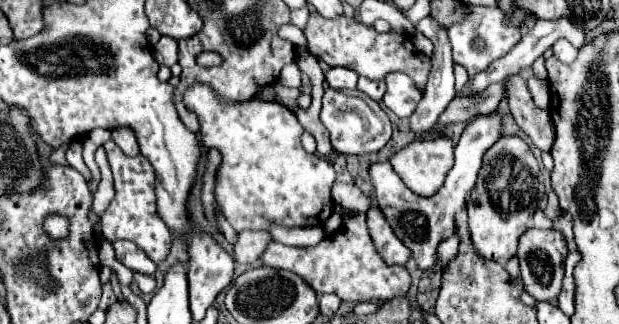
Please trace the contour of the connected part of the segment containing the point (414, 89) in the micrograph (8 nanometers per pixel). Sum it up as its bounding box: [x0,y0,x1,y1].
[384,72,422,118]

